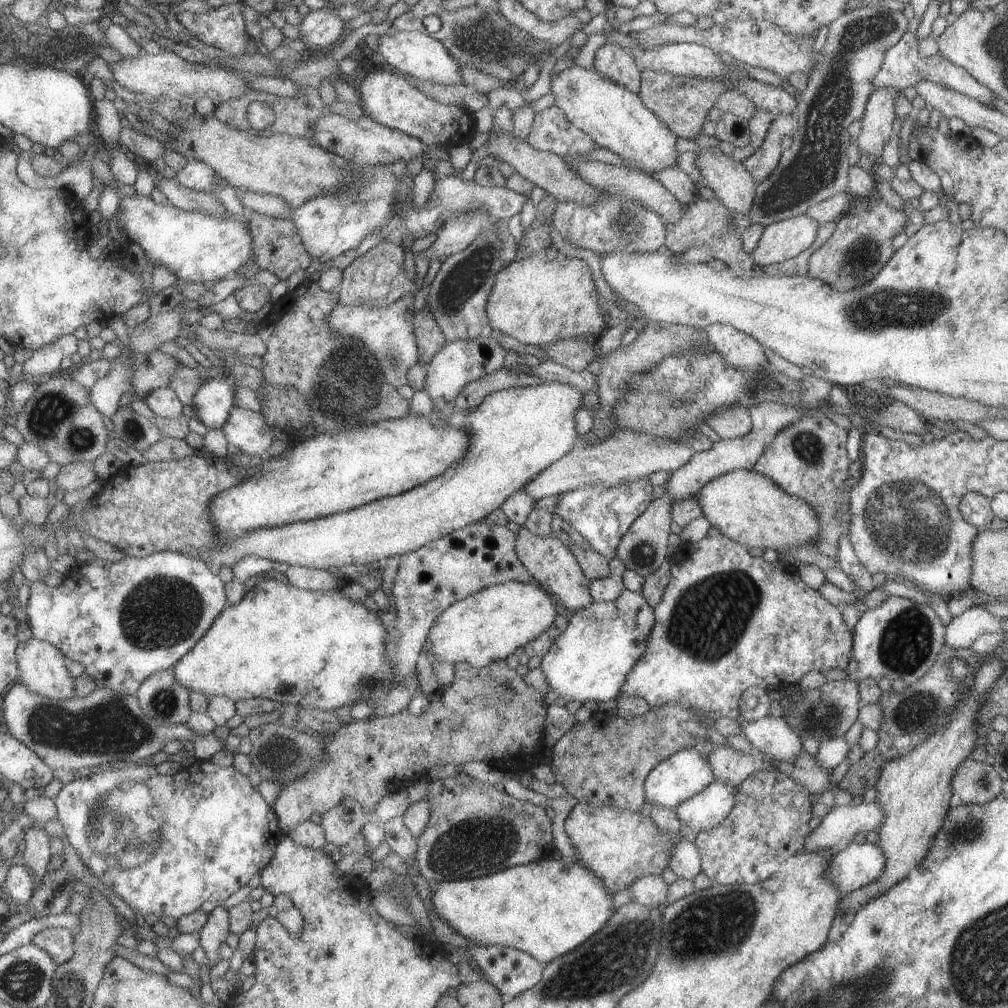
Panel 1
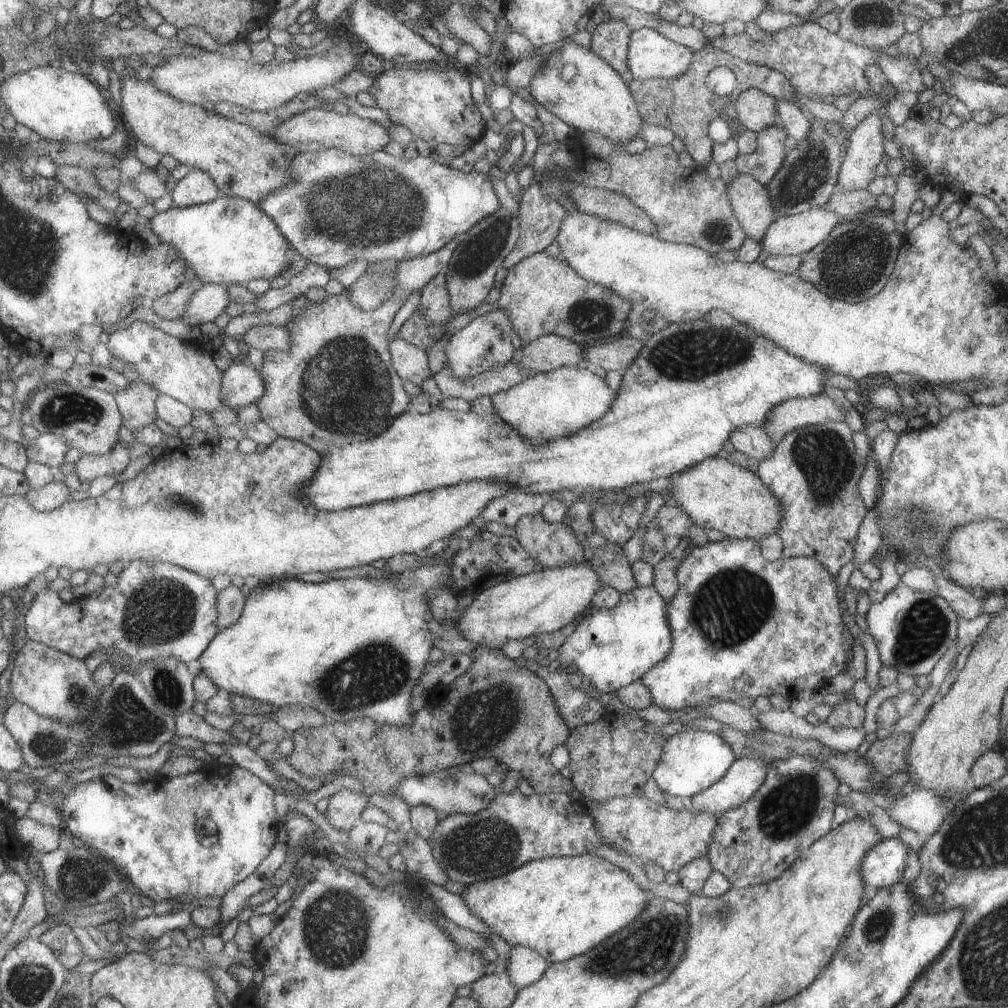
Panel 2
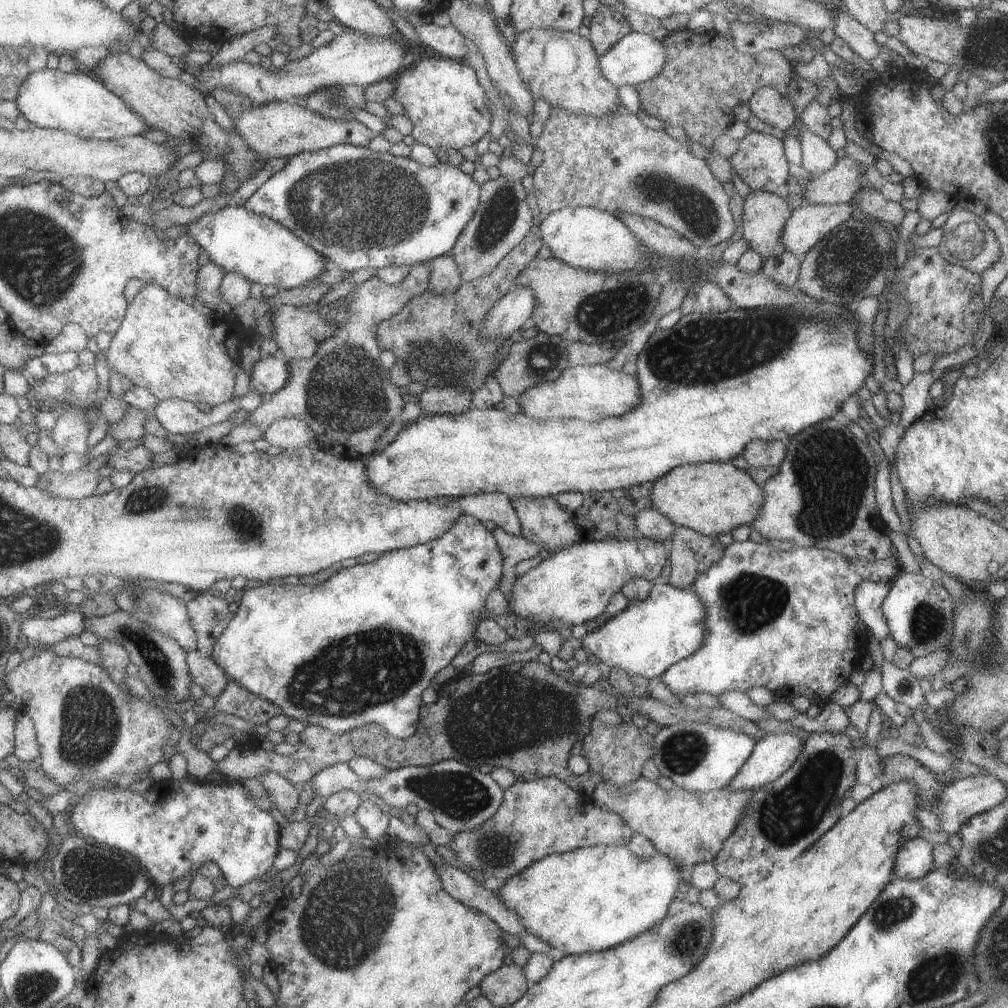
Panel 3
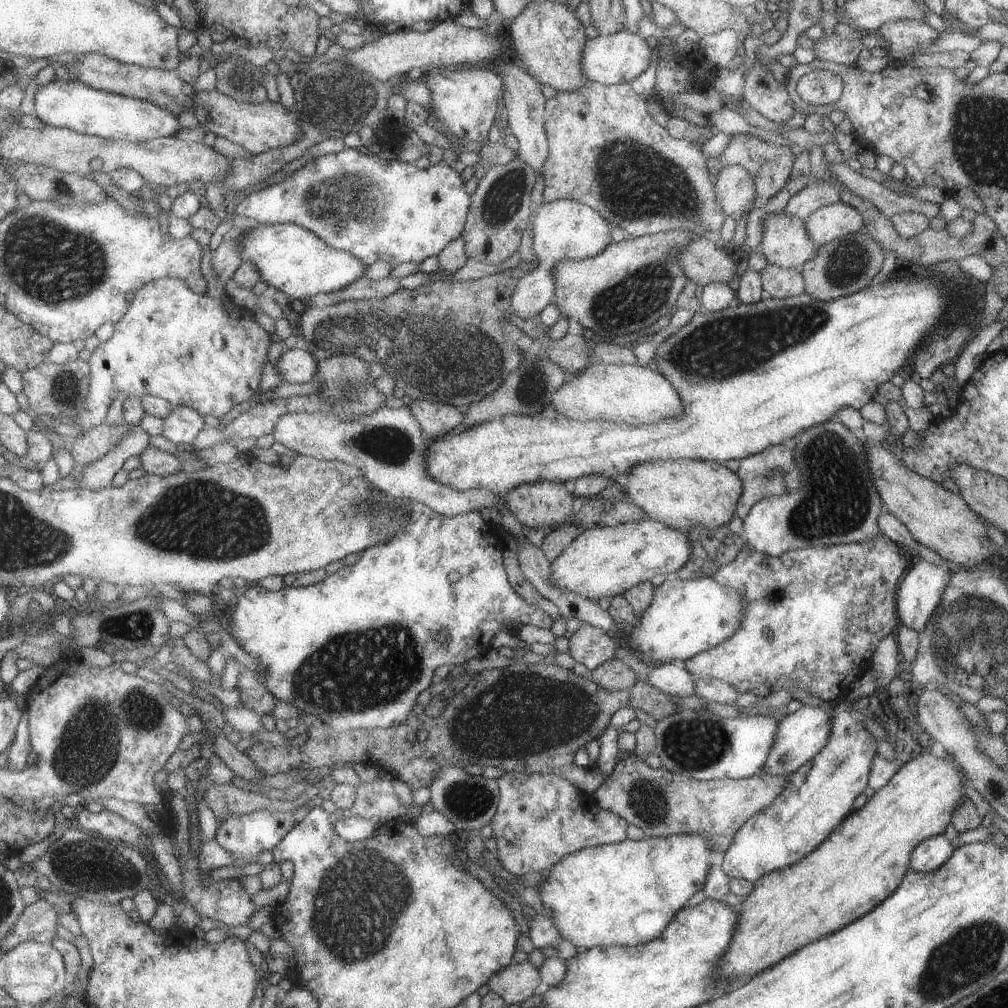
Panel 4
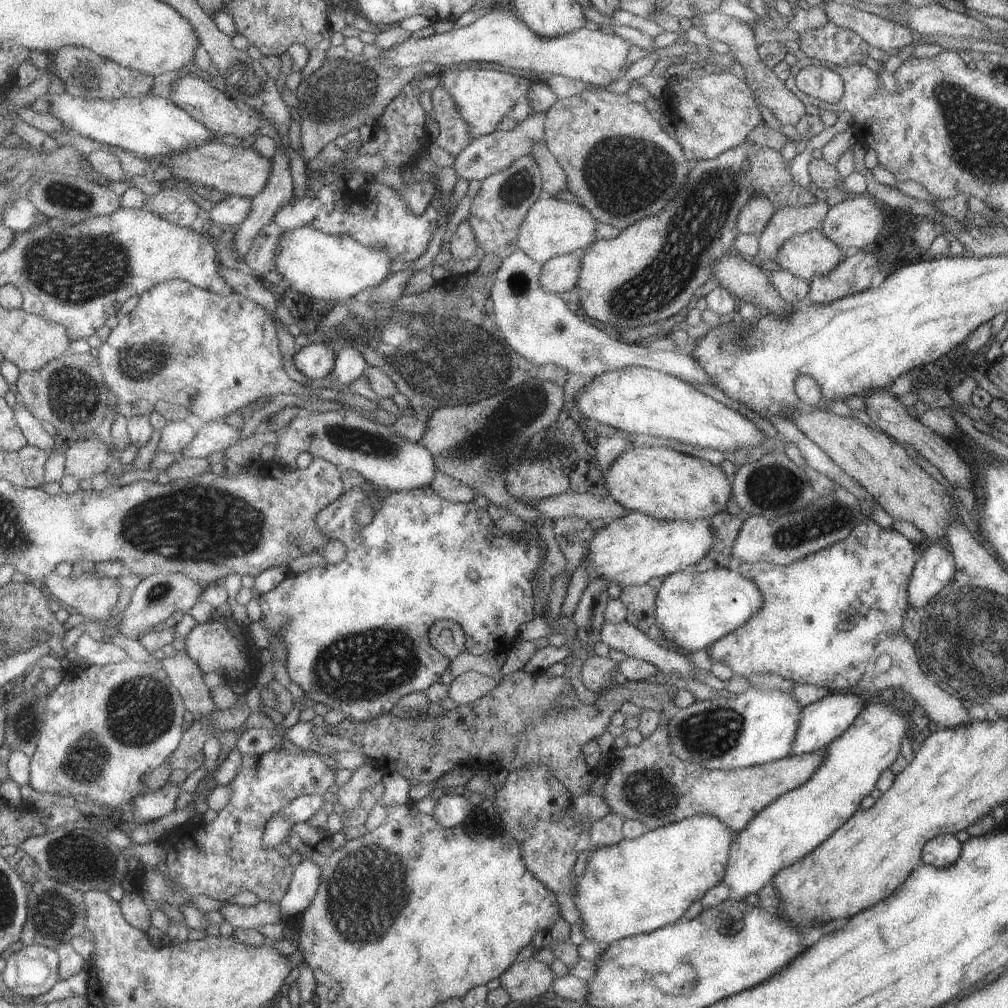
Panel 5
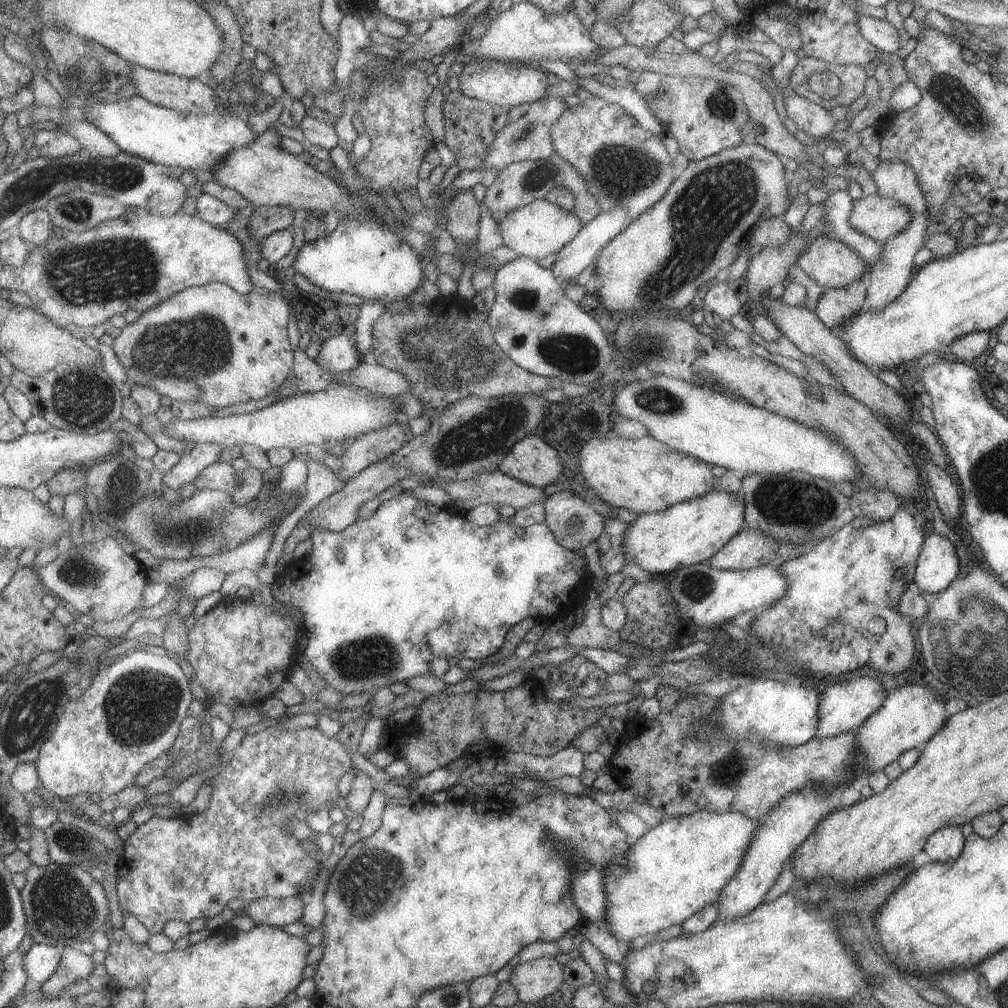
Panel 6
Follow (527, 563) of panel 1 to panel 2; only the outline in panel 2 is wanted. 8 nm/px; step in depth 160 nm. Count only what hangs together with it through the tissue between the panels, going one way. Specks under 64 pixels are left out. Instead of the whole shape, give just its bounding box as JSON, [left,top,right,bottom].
[513,514,584,568]

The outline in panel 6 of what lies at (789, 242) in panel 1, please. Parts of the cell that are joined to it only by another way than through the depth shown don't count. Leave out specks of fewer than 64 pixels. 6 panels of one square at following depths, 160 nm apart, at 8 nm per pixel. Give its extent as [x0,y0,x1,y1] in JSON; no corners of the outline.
[848,194,909,243]

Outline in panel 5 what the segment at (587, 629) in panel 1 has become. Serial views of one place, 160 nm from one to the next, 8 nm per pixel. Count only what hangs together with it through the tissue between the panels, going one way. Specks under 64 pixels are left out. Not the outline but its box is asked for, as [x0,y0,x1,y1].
[654,568,762,653]

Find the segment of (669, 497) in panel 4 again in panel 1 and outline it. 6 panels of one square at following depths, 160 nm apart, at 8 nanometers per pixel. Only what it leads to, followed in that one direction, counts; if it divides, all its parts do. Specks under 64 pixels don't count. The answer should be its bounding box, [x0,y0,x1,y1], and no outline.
[695,470,819,552]

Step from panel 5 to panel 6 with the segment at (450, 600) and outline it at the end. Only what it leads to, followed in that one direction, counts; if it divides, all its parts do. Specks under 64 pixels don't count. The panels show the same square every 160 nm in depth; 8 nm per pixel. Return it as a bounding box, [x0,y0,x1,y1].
[270,490,589,695]

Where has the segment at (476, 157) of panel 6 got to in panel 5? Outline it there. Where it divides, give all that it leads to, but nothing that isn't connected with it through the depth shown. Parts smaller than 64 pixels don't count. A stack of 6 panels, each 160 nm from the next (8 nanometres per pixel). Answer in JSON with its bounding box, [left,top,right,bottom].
[429,86,473,157]

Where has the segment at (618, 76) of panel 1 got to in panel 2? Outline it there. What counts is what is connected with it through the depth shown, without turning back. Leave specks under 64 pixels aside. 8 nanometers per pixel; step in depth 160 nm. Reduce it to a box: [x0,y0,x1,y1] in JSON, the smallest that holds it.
[589,17,632,84]

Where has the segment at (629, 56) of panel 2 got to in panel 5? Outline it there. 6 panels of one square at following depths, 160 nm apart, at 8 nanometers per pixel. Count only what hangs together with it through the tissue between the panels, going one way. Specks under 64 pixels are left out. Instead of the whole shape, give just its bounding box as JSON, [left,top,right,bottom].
[377,2,630,89]

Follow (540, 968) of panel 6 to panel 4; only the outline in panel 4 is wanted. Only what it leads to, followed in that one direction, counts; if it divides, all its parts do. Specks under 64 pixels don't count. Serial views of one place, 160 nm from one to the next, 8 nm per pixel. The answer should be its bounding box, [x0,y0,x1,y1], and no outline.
[486,961,540,1005]

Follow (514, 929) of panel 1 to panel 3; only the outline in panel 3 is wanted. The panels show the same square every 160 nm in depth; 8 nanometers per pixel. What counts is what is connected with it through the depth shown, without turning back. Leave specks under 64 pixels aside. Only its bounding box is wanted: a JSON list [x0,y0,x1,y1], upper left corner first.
[493,845,683,955]

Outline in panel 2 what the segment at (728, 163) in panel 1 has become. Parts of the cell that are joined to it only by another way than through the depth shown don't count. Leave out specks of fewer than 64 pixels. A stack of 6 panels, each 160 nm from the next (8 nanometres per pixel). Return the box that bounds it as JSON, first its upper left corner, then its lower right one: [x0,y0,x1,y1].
[725,173,777,242]

